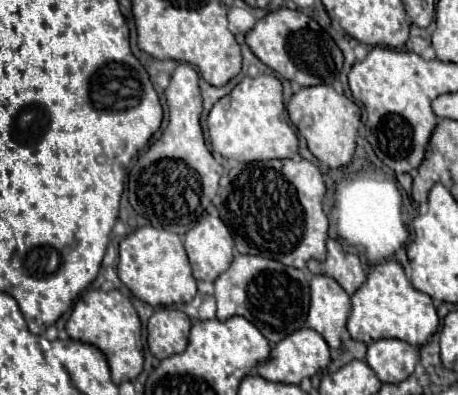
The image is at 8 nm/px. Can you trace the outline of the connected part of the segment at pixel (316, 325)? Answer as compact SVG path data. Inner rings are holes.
M317 274L309 282L311 306L307 314L307 326L317 330L331 350L341 350L341 332L345 330L351 302L349 294L325 274Z

